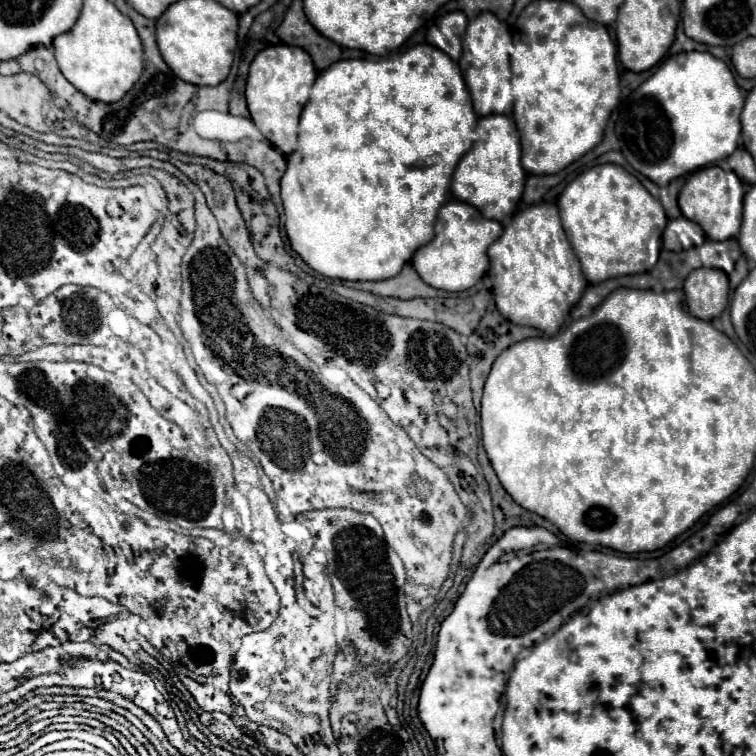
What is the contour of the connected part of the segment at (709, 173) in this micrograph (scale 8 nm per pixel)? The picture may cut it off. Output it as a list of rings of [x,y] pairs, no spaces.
[[[707,166],[691,172],[679,194],[679,208],[685,218],[697,222],[709,240],[729,240],[741,228],[744,187],[739,177],[719,166]]]

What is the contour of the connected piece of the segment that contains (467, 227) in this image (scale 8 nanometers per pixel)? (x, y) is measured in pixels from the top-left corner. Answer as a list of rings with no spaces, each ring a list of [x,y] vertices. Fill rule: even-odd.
[[[459,200],[447,202],[437,214],[433,240],[415,252],[411,264],[415,264],[415,270],[425,284],[447,292],[463,292],[477,284],[479,278],[487,272],[487,248],[501,236],[501,232],[503,226],[497,220],[487,220],[477,208],[471,208],[471,204]]]

